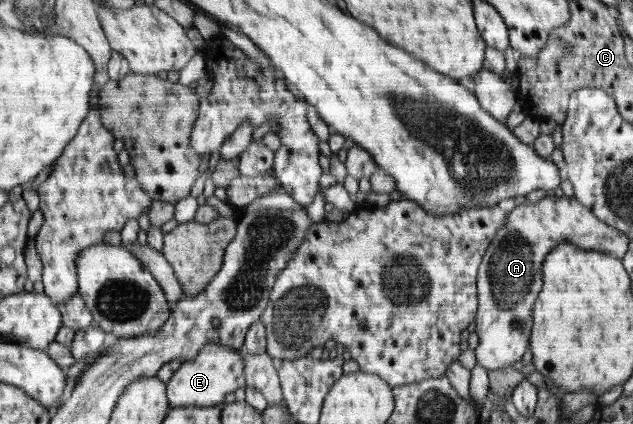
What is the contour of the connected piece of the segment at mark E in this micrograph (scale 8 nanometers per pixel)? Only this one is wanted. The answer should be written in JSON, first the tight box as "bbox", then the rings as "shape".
{"bbox":[166,343,246,407],"shape":[[[214,343],[203,347],[198,356],[182,363],[166,382],[170,407],[213,407],[221,404],[227,393],[235,392],[239,387],[246,387],[246,366],[243,357],[244,352],[235,352]]]}

